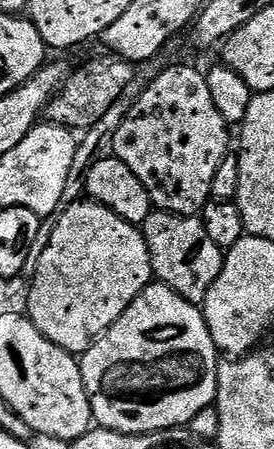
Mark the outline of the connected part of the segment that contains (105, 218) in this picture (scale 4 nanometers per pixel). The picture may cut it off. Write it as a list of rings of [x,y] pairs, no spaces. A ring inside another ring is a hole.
[[[83,198],[80,204],[68,203],[58,213],[54,221],[55,229],[51,237],[42,245],[43,253],[34,261],[35,277],[31,280],[31,289],[27,292],[26,315],[61,350],[72,354],[82,354],[87,347],[125,314],[125,310],[152,283],[151,255],[142,231],[136,225],[125,222],[113,210],[96,204],[90,198]]]

